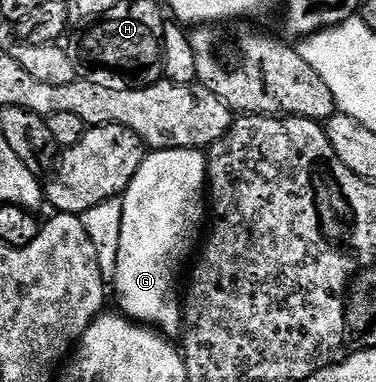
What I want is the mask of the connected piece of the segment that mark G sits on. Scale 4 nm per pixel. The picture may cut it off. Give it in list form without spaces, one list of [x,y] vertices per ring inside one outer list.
[[[158,148],[156,150],[150,151],[148,155],[146,155],[145,161],[142,162],[142,164],[139,166],[139,170],[135,174],[135,178],[131,178],[131,186],[129,187],[128,190],[125,191],[125,195],[123,197],[123,230],[119,234],[119,262],[115,266],[115,278],[111,281],[111,288],[112,288],[112,291],[113,291],[113,288],[115,291],[117,291],[117,304],[119,307],[122,308],[122,309],[121,308],[118,308],[118,309],[120,309],[120,311],[124,313],[124,315],[128,317],[128,319],[142,326],[148,326],[154,330],[160,330],[162,333],[164,333],[166,337],[169,337],[169,338],[176,337],[178,333],[182,331],[182,328],[183,328],[183,296],[182,296],[182,293],[179,291],[179,284],[177,288],[177,275],[179,275],[181,272],[181,263],[183,263],[185,259],[187,259],[186,261],[188,261],[190,257],[194,255],[195,249],[198,247],[198,244],[199,244],[199,237],[202,235],[201,223],[203,223],[204,220],[206,223],[206,220],[207,220],[207,173],[208,173],[208,170],[209,170],[209,161],[207,159],[206,153],[202,151],[202,149],[200,148]]]

